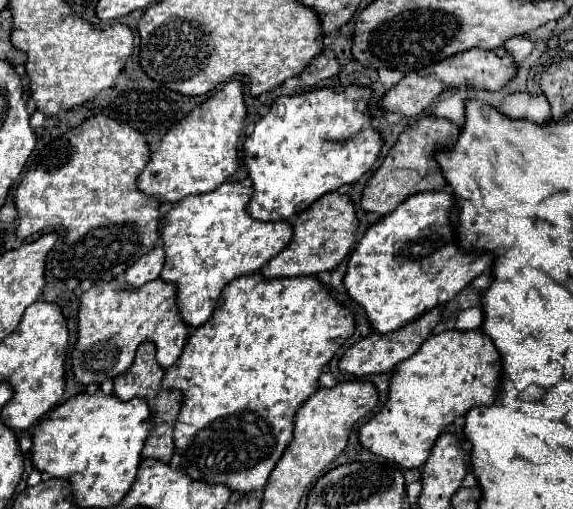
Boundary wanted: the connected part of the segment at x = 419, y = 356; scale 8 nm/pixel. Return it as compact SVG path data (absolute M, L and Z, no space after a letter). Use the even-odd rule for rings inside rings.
M450 330L430 336L414 356L394 368L384 408L358 428L362 448L402 468L420 468L436 438L456 416L464 416L474 406L494 404L500 376L500 354L484 332Z

